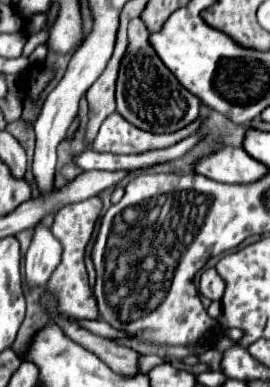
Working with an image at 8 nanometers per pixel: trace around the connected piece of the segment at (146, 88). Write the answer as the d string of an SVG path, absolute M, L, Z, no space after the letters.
M140 18L130 20L130 26L128 26L130 46L126 50L126 60L122 60L118 86L116 86L118 110L124 120L128 120L140 130L154 132L154 134L178 132L198 118L200 100L194 94L190 94L184 86L180 86L174 74L166 70L162 60L158 60L158 56L154 54L148 42L148 36L150 32Z

